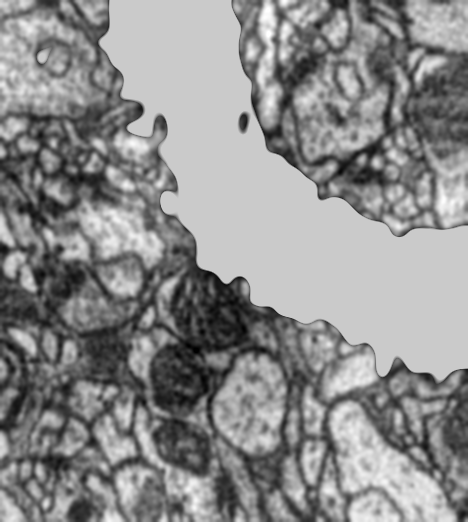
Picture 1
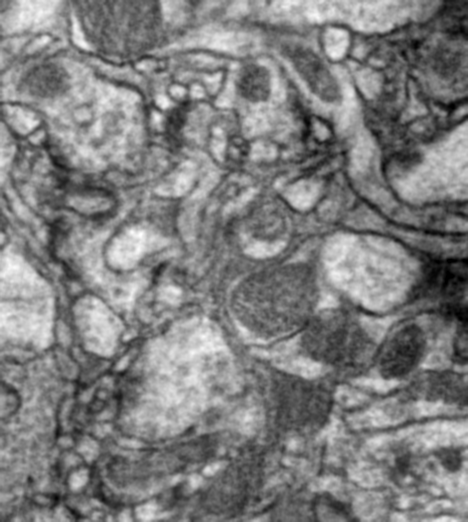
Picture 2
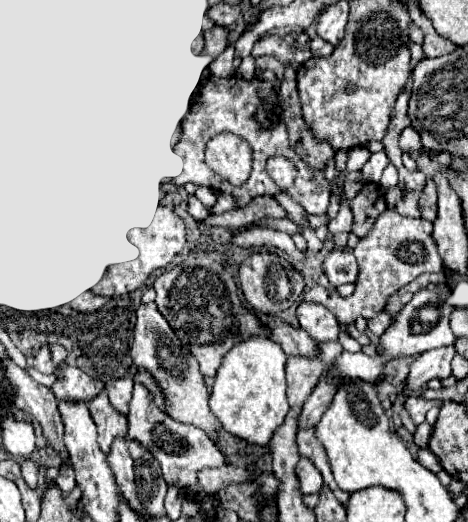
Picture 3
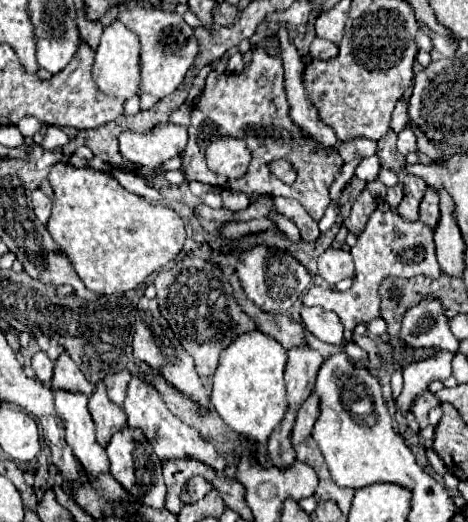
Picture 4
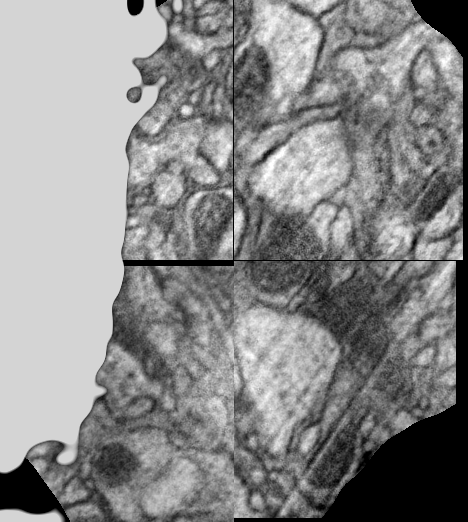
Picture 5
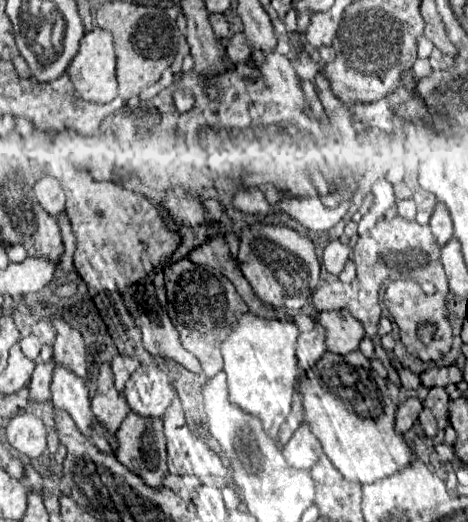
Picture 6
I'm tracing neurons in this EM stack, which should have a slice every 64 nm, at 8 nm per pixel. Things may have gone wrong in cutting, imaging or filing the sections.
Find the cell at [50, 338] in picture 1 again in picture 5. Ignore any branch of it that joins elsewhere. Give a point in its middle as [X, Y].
[432, 328]

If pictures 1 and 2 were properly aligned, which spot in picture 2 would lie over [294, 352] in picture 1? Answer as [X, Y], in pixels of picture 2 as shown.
[335, 219]

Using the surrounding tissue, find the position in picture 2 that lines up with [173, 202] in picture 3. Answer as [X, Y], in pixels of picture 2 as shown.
[165, 310]

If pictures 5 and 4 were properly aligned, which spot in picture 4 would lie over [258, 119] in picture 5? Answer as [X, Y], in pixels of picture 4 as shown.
[319, 377]

